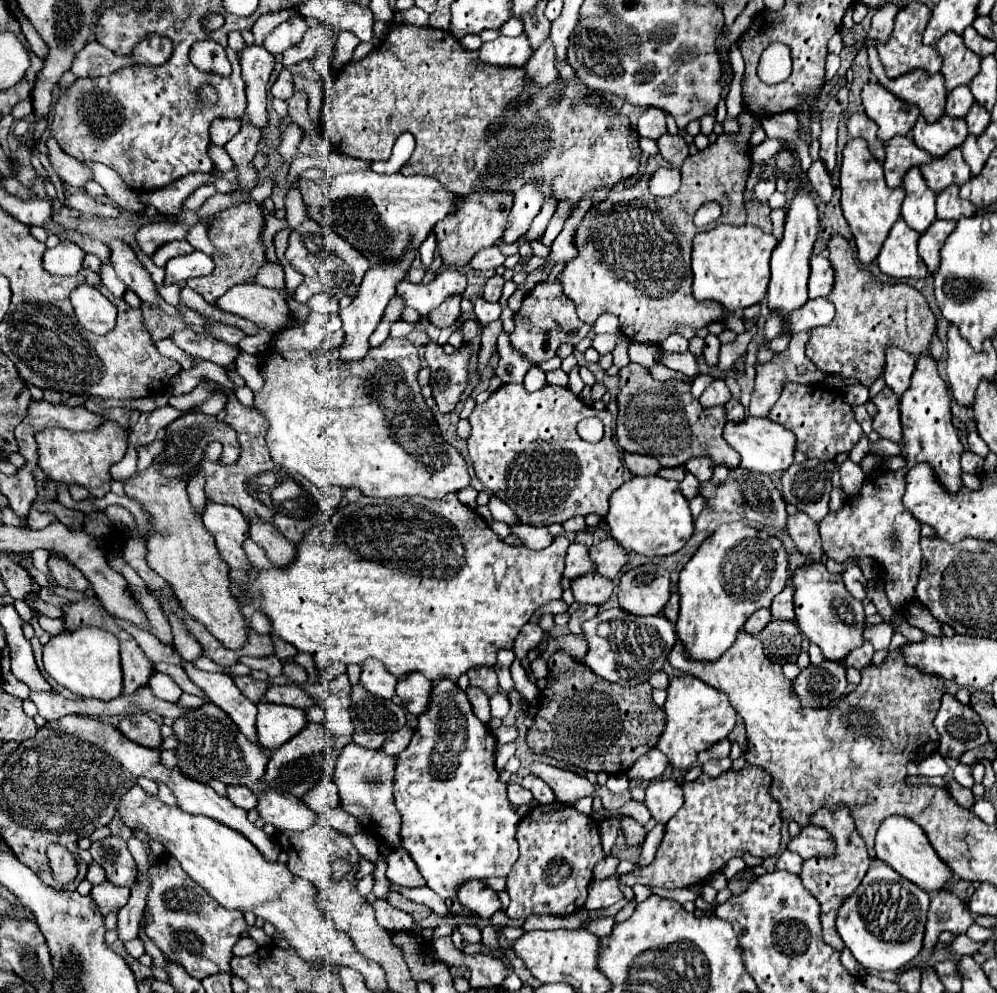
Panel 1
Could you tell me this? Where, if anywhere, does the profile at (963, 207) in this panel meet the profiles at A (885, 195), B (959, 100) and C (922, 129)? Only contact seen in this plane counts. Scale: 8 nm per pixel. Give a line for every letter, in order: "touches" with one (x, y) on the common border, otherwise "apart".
A: apart
B: apart
C: apart

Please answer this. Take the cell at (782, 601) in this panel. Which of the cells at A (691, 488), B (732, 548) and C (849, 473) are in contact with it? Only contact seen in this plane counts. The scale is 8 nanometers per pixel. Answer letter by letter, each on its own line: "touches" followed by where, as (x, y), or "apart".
A: apart
B: touches (778, 593)
C: apart

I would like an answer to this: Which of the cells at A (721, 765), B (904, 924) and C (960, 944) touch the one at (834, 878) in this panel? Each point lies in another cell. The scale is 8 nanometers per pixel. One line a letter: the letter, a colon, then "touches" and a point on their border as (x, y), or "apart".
A: apart
B: touches (857, 886)
C: apart

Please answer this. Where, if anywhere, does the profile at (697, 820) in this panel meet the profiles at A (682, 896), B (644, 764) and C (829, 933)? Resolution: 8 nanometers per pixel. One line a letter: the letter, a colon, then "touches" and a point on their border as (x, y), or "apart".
A: touches (671, 889)
B: apart
C: apart

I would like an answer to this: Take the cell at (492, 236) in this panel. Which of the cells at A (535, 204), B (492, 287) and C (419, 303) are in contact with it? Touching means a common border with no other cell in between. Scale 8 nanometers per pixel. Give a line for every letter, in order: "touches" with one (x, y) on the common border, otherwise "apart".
A: touches (507, 218)
B: apart
C: touches (454, 267)

